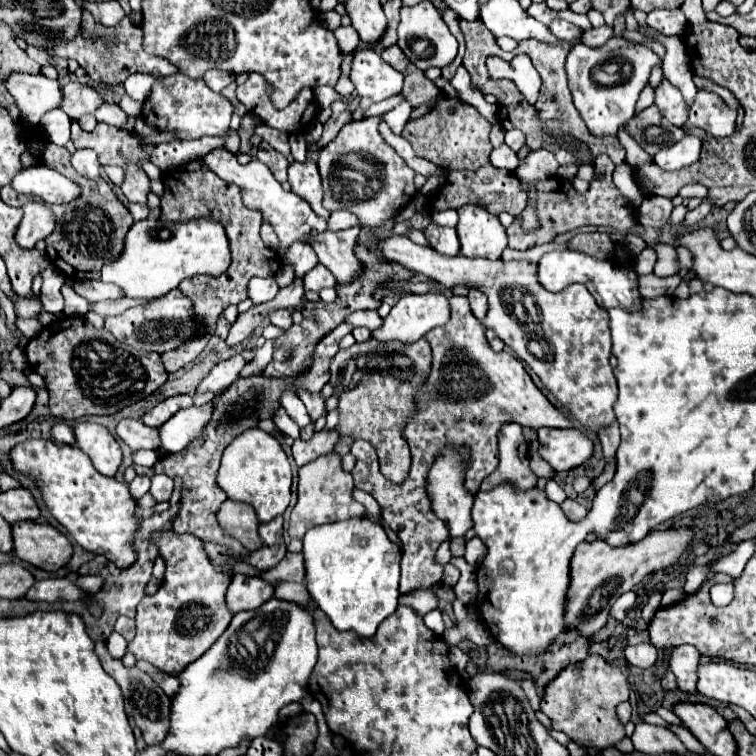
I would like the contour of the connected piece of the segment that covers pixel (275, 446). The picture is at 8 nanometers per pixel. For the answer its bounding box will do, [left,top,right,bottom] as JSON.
[217,428,293,522]

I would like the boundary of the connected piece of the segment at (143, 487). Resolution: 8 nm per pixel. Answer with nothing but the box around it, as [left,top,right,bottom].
[129,476,151,498]

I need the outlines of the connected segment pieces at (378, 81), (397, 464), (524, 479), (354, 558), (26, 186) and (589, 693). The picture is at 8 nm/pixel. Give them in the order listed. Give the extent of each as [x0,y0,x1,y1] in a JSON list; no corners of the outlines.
[[349,48,403,118],[331,338,431,482],[481,424,537,490],[301,516,401,638],[11,164,81,204],[541,656,629,750]]

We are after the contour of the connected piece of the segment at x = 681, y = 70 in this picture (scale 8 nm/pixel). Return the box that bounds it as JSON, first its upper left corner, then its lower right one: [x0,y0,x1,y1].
[655,32,697,106]

